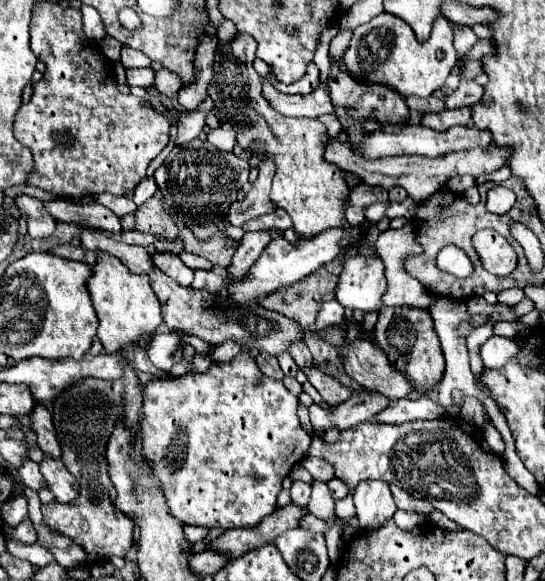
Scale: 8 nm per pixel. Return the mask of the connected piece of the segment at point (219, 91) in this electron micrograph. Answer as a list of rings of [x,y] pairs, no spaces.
[[[237,35],[227,47],[217,51],[215,77],[209,87],[209,97],[215,107],[221,109],[233,129],[237,131],[237,143],[243,149],[251,149],[263,159],[263,153],[275,161],[277,173],[273,177],[271,201],[289,213],[293,229],[301,239],[311,239],[325,229],[343,227],[345,207],[349,199],[349,187],[343,179],[343,171],[323,159],[327,145],[327,129],[317,119],[293,119],[283,117],[261,95],[261,77],[253,69],[257,43],[247,35]]]

